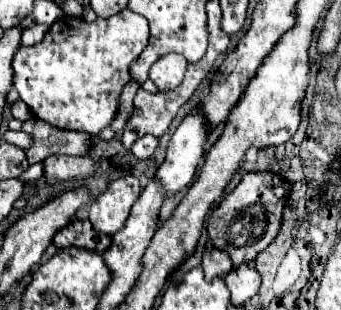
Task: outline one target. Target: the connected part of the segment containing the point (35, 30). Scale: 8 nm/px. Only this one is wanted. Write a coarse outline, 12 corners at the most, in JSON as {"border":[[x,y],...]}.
{"border":[[35,24],[21,32],[19,48],[43,40],[49,26]]}

